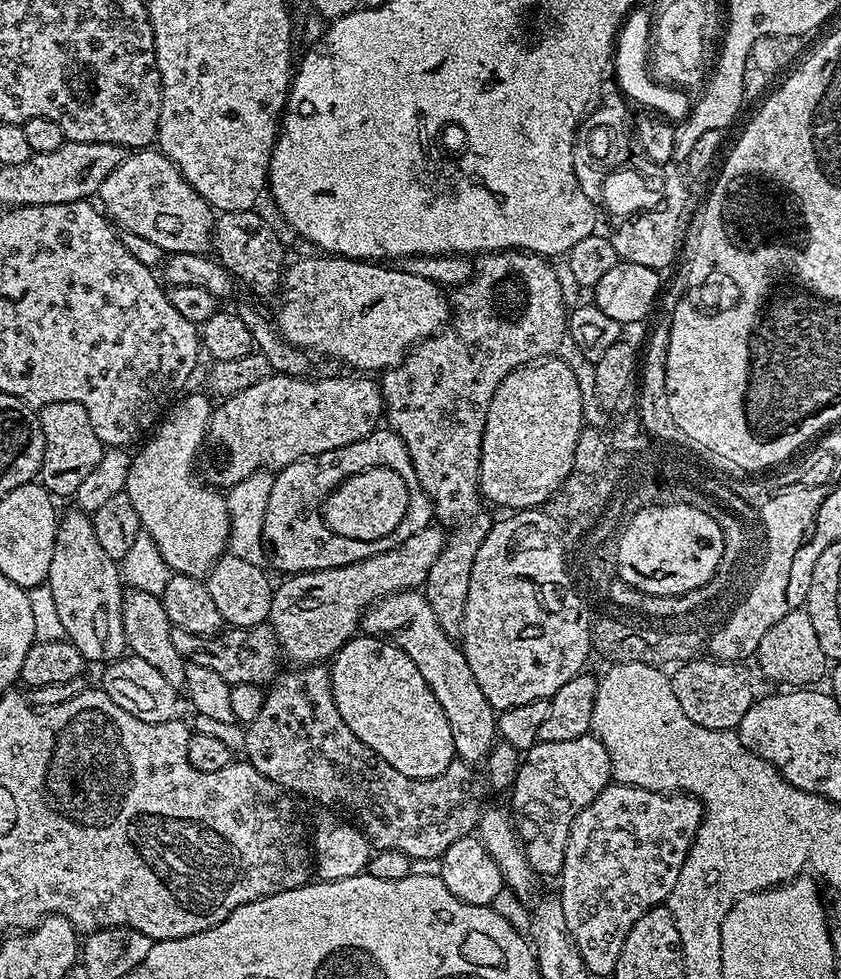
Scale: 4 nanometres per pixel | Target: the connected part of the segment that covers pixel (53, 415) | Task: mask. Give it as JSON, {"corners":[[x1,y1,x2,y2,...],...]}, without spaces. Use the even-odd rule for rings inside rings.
{"corners":[[50,402,44,408,39,409,40,429,44,439,44,457,40,463,38,473,39,483,43,484,46,491,52,493,53,497,68,496,75,497,78,486,90,475,90,470,102,462,106,451,106,445,94,434,94,422,90,422,90,414,78,402]]}

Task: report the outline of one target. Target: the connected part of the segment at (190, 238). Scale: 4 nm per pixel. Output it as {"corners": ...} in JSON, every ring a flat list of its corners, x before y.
{"corners":[[136,150,125,155,118,170,102,182,98,200,103,211,123,231,147,238,154,242,154,246,162,246,166,254,209,251,214,209,204,201,202,194,198,194,198,190,194,190,194,186,190,186,190,182,186,182,174,162,159,150]]}

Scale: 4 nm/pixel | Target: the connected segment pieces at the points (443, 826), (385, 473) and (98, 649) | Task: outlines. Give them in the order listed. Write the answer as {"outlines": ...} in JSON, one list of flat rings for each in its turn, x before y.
{"outlines":[[[262,623,249,628,229,627,214,636,195,636,186,634,186,630,173,628,172,637,174,650,178,650,180,656,222,674,228,684,267,686,262,714,258,714,258,718,247,725,243,755,247,763,258,770,258,774,270,778,270,782,280,785,285,792,297,797,305,796,308,800,317,800,318,803,325,804,324,808,328,810,341,808,345,812,343,815,351,818,377,849,400,851,409,860,440,859,456,840,471,836,477,831,482,803,480,804,480,784,472,773,473,765,453,762,446,766,442,774,425,780,406,778,406,774,394,770,390,762,374,754,374,750,370,750,370,746,366,746,366,742,359,740,354,730,350,730,350,726,342,722,342,714,338,714,338,706,332,693,332,674,323,663,297,667,297,672,284,672,272,685,268,685,276,676,276,667,280,664,280,652,282,653,277,629]],[[374,467,370,470,362,471,358,475,348,476,327,497,322,511,328,528,332,532,338,533,339,536,350,537,351,540,380,542,383,541,382,538,391,537,395,533,398,523,404,520,409,513,407,510,410,502,412,502,411,492,408,491,408,487,398,474,392,470]],[[79,510,71,511,59,517,54,542,54,558,50,558,50,574,46,583,54,594,54,603,58,605,58,618,62,618,64,635,74,646,78,646,85,661,118,660,125,655,128,647,122,624,122,602,126,591,122,583,122,568,117,561,110,558,110,554,106,554,106,550,102,550,102,545,98,543,98,538,94,534,91,515]]]}

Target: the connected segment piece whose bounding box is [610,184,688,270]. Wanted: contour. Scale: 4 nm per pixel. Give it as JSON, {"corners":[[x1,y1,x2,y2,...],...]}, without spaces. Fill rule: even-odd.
{"corners":[[680,184,667,186,663,203,644,211,631,218,624,218,613,232,610,239,617,257,623,262,634,262,638,266,650,266,657,270,665,270,676,260,676,255,681,255,682,248,676,243,682,240,682,224,680,219,684,216,684,203,688,200,688,192]]}

